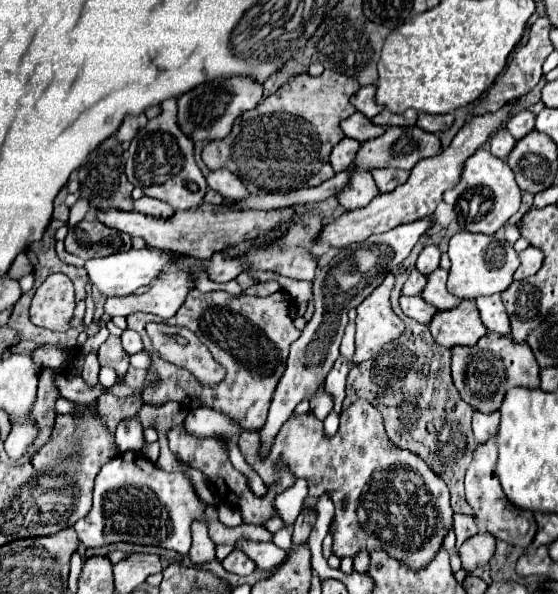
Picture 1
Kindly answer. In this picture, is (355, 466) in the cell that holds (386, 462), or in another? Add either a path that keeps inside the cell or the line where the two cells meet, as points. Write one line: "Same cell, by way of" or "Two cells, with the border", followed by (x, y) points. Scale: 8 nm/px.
Same cell, by way of (371, 454)

